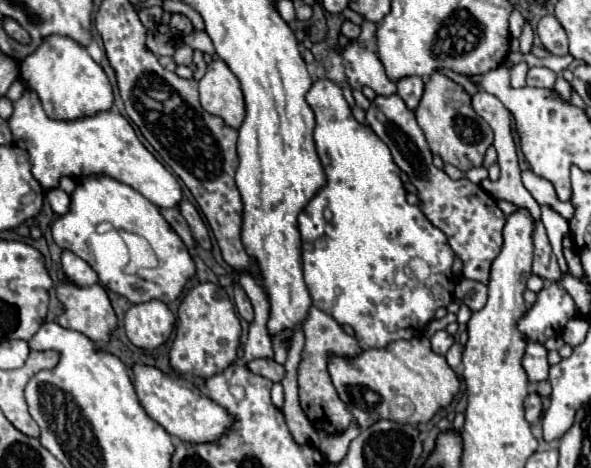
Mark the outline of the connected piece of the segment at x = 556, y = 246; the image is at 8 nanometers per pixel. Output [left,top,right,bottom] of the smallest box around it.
[542,206,568,274]

